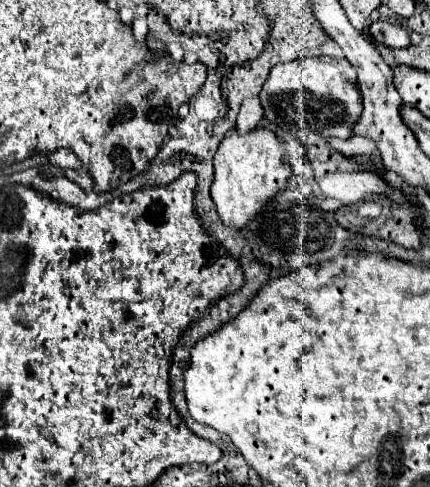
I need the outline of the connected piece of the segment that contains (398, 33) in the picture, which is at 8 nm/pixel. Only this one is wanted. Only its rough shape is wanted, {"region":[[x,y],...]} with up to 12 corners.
{"region":[[394,22],[370,24],[370,34],[392,48],[410,44],[410,32]]}

